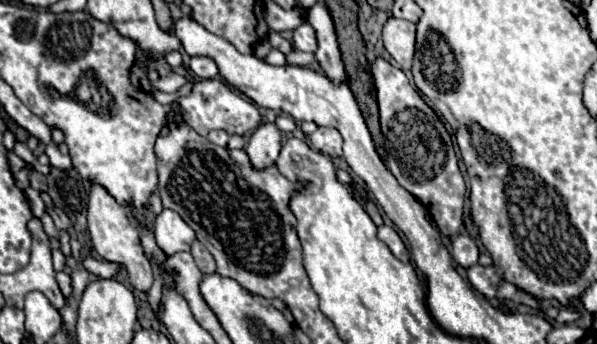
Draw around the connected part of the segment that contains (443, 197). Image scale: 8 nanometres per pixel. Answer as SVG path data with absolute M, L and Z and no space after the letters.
M376 60L372 64L372 76L378 94L382 134L386 138L384 148L388 170L396 176L402 188L418 196L418 200L428 208L434 224L444 236L456 234L462 226L466 184L458 168L450 134L446 132L436 112L426 106L420 94L410 86L400 68L388 64L386 60Z

